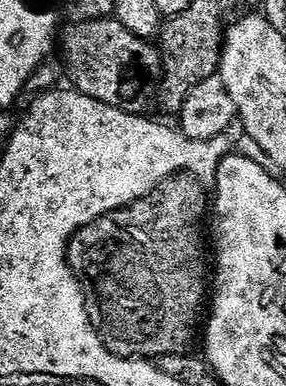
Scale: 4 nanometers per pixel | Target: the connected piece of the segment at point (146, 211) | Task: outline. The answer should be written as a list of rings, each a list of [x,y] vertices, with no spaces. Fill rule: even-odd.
[[[188,172],[184,174],[172,174],[164,180],[147,196],[135,200],[129,206],[119,208],[110,214],[104,214],[91,224],[87,224],[69,241],[69,253],[67,255],[69,266],[74,274],[81,279],[81,285],[85,292],[85,303],[89,319],[101,342],[110,352],[117,354],[120,358],[136,358],[138,360],[158,360],[165,354],[185,354],[193,341],[198,341],[199,327],[203,322],[203,311],[207,306],[207,278],[205,282],[205,246],[201,243],[201,221],[207,218],[207,198],[205,202],[206,187],[195,176]]]

